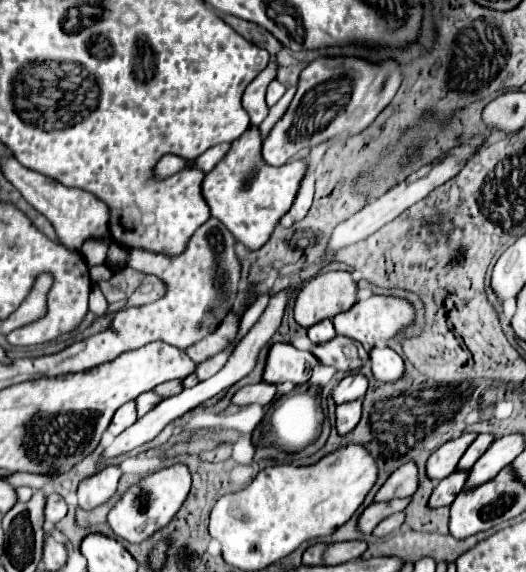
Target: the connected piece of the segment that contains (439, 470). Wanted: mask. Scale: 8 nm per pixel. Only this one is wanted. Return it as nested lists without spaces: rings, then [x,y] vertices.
[[[462,434],[460,438],[454,438],[440,446],[426,462],[426,476],[434,482],[450,476],[456,470],[456,464],[460,456],[466,452],[466,448],[472,444],[476,434]]]

